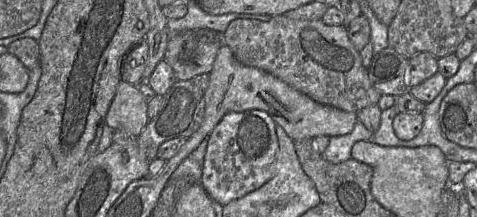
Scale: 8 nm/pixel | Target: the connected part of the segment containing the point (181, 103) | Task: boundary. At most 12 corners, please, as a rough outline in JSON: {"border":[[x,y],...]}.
{"border":[[209,74],[176,80],[136,137],[149,161],[201,126]]}

